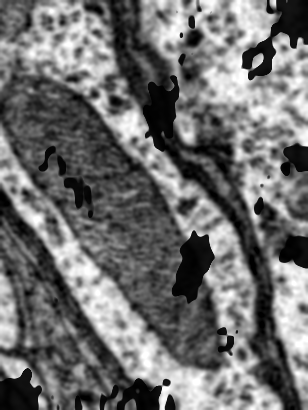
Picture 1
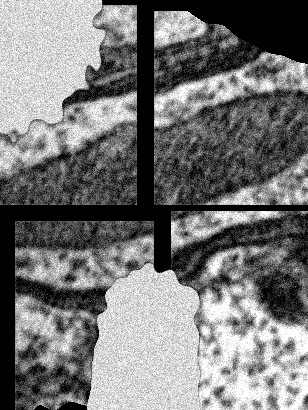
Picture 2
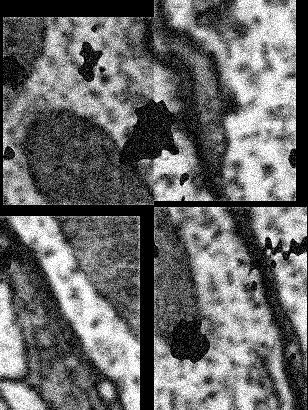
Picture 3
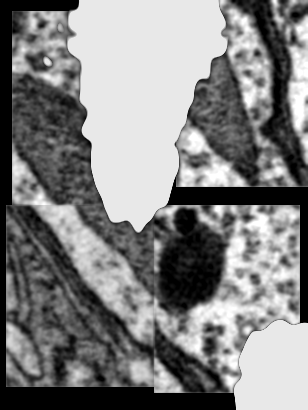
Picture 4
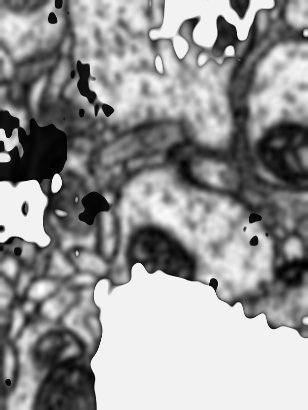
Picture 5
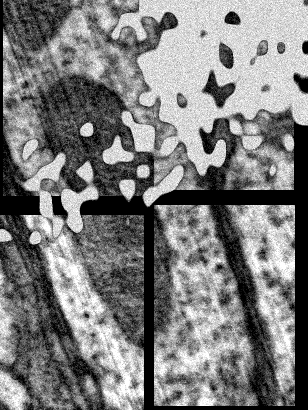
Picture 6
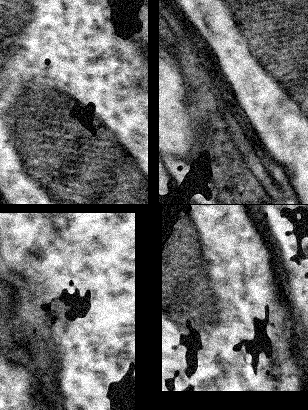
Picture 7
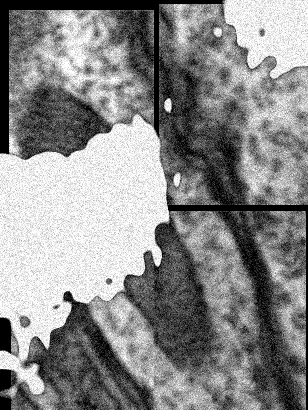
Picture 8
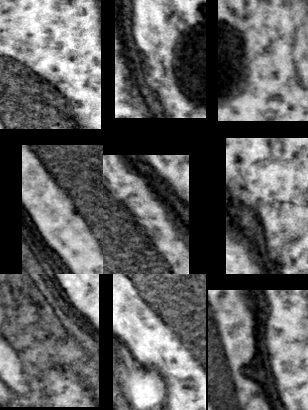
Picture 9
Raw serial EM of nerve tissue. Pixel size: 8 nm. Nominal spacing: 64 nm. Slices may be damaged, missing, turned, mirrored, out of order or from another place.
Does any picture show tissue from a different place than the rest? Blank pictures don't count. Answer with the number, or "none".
5

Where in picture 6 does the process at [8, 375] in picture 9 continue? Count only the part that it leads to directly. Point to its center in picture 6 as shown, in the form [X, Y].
[12, 394]

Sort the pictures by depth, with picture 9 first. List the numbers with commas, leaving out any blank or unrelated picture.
9, 4, 2, 1, 8, 7, 3, 6

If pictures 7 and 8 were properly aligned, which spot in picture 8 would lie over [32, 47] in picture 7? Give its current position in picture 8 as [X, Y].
[47, 57]

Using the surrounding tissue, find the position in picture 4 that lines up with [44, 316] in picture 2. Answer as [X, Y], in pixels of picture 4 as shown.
[305, 72]

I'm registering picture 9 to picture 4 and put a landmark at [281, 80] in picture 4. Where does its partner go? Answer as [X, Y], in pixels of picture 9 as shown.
[261, 320]

